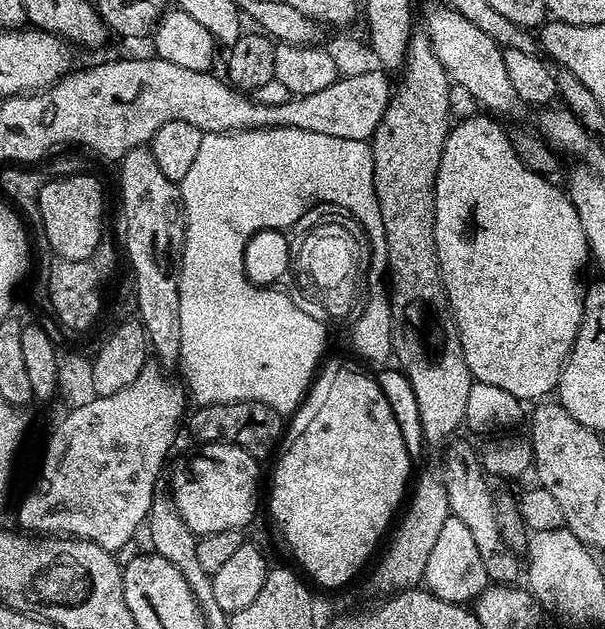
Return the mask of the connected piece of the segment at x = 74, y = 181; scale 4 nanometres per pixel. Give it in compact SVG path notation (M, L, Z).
M60 176L48 179L48 184L37 192L37 217L43 223L47 244L59 255L60 261L84 260L97 250L105 238L103 232L103 188L91 177Z

